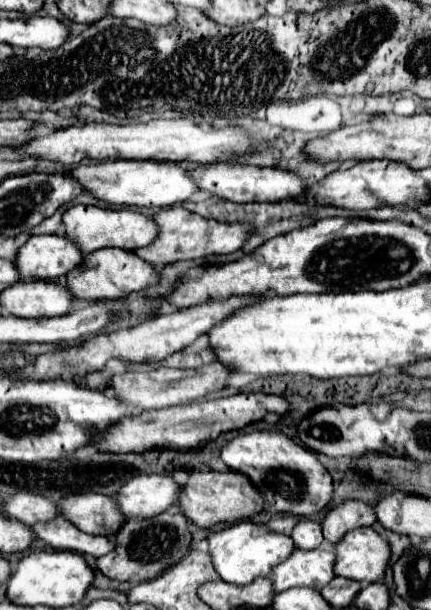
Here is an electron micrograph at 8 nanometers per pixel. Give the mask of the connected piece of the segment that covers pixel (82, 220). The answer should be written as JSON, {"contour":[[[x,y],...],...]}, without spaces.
{"contour":[[[72,206],[64,212],[62,224],[66,228],[64,236],[70,238],[70,242],[74,242],[82,250],[82,254],[90,254],[92,250],[108,248],[108,246],[116,246],[122,250],[136,250],[136,248],[148,246],[158,234],[152,218],[140,212],[110,210],[110,208],[98,208],[98,206]]]}

